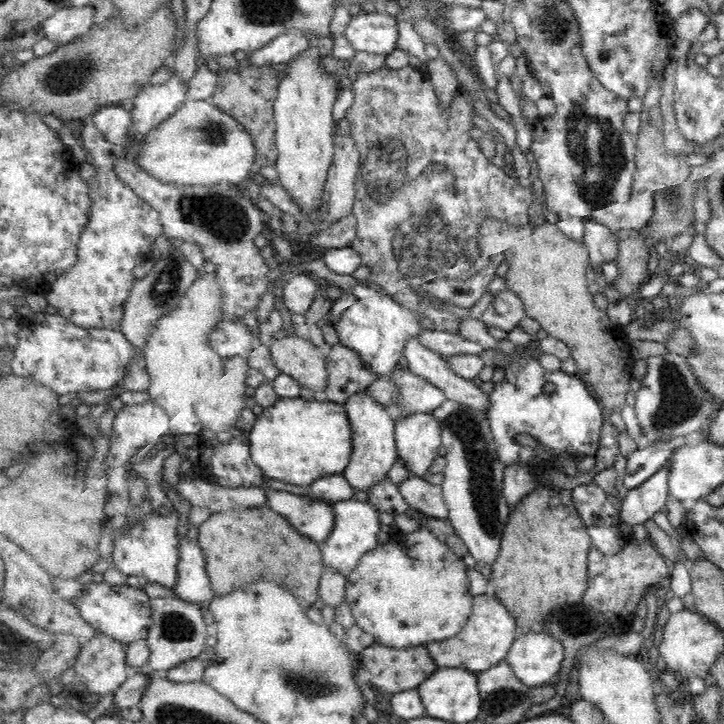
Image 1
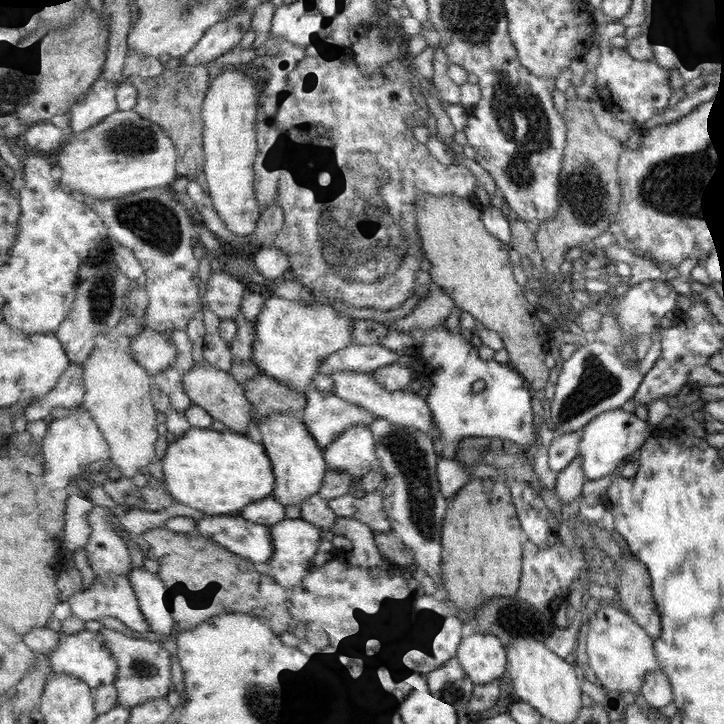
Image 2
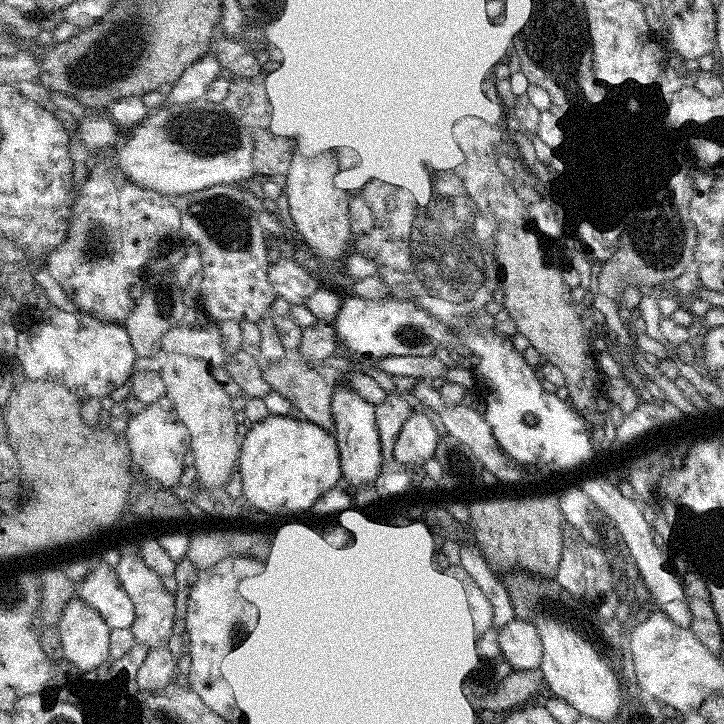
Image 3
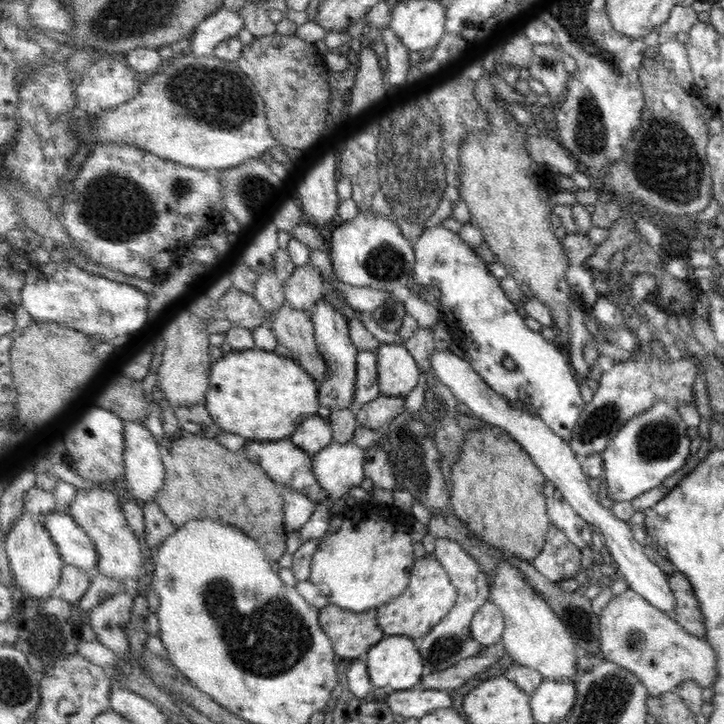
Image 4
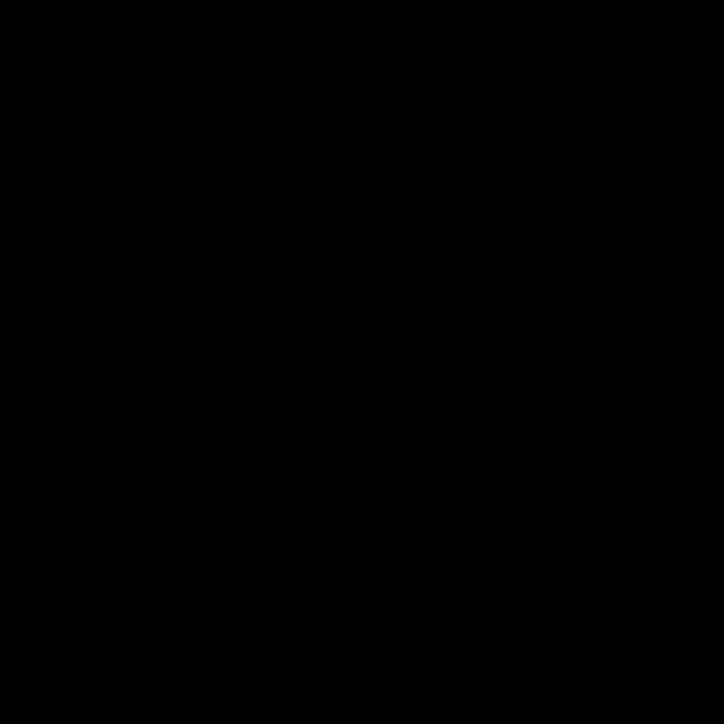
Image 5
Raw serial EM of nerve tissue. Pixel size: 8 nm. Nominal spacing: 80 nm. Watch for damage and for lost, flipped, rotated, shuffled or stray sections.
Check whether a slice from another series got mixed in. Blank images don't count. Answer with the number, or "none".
none

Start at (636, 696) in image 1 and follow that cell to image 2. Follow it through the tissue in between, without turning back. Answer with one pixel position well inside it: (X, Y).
(553, 688)

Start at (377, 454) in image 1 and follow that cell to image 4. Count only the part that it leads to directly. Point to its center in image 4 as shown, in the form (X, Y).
(331, 328)

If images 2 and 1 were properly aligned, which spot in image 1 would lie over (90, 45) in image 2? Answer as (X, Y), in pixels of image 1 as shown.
(167, 27)

